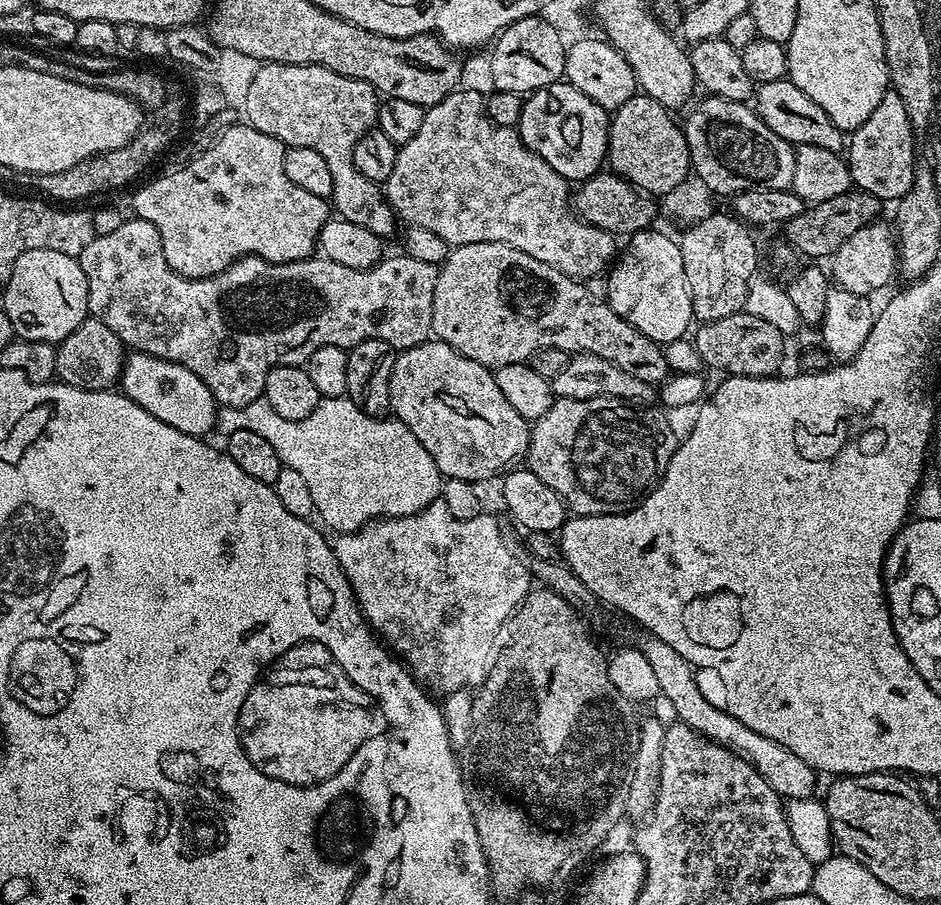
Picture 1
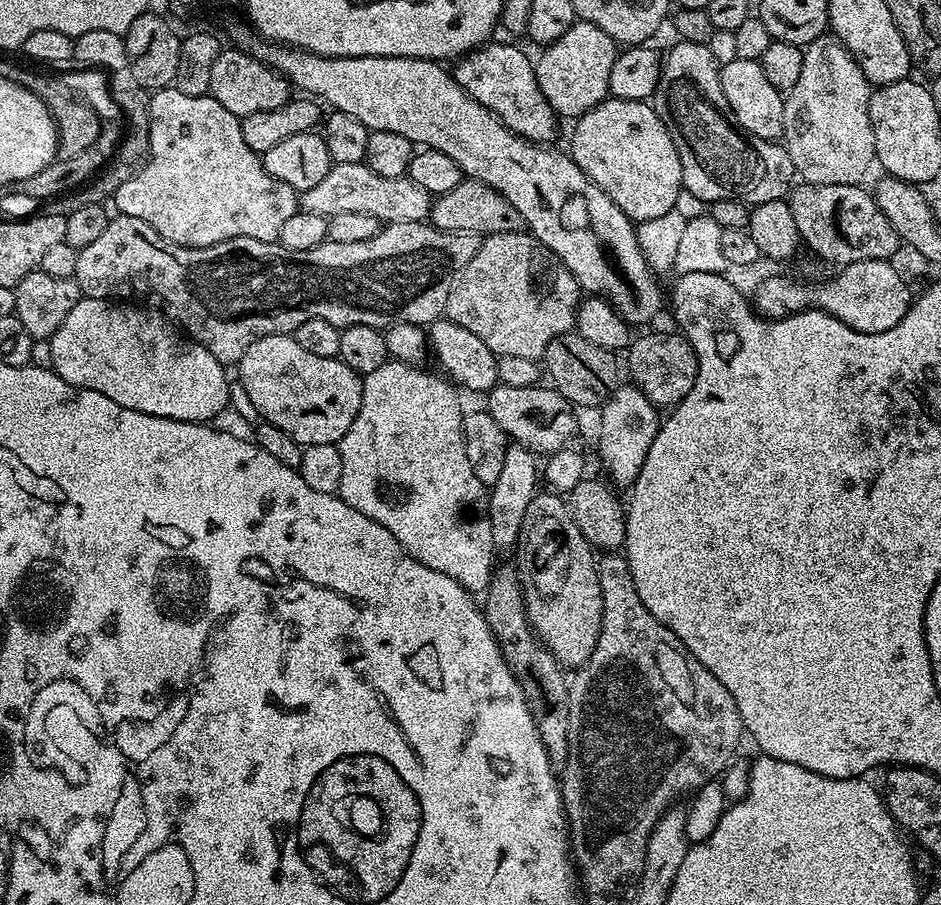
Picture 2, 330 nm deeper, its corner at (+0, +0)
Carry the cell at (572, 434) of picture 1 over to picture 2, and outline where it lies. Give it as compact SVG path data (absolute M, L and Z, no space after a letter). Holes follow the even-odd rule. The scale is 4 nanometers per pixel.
M497 383L491 392L487 393L486 410L502 426L509 441L521 444L534 454L551 454L565 447L572 435L578 432L578 423L573 412L573 405L560 397L559 392L551 386L533 386L519 388Z

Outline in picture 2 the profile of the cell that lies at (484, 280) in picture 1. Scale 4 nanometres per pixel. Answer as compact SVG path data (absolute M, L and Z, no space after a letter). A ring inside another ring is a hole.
M527 231L494 234L481 239L478 254L470 258L468 265L458 273L446 298L444 316L458 322L458 326L471 330L477 338L482 338L486 346L497 356L515 354L517 358L539 361L546 346L564 332L571 332L576 326L576 308L582 299L582 289L566 270L566 266L555 254Z

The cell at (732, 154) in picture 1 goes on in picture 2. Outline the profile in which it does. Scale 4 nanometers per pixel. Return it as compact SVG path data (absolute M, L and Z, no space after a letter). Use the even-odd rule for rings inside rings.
M680 40L669 50L668 56L663 57L660 65L660 81L656 87L656 91L650 97L650 103L656 109L658 118L662 118L662 122L666 126L666 130L670 134L670 138L674 142L674 146L678 150L678 158L682 162L682 178L684 179L683 191L688 192L696 200L704 200L703 202L711 202L718 198L738 198L744 204L755 206L762 202L774 202L775 200L783 200L789 195L790 189L794 184L796 176L796 168L790 162L790 154L784 149L783 143L775 140L767 140L766 138L754 138L754 134L750 134L746 130L742 130L736 125L736 121L732 118L730 106L726 106L726 97L722 95L722 82L720 81L720 64L716 56L712 53L713 49L707 44L695 44L694 42L686 42Z

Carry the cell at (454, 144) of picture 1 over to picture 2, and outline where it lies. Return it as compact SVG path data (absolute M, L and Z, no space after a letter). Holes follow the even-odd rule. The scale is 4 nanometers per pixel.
M333 164L332 169L310 190L299 193L298 204L305 212L313 212L319 216L334 214L370 214L382 222L418 222L427 221L430 216L430 197L422 186L409 180L407 175L398 178L382 178L382 174L374 174L367 164Z

